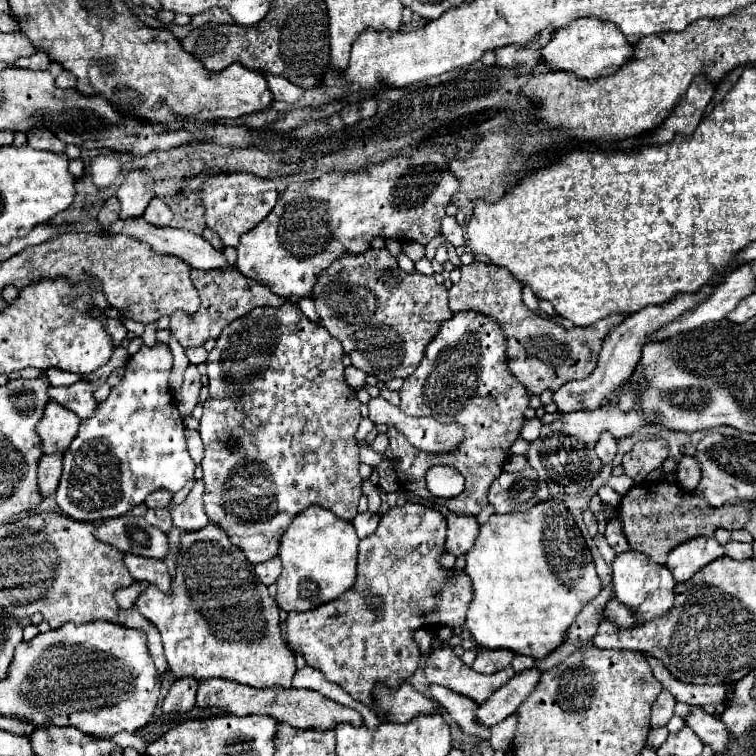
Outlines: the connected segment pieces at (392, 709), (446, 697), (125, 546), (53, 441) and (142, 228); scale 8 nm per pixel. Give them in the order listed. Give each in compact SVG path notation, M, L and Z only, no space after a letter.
M403 683L399 689L377 685L373 699L381 711L387 711L387 719L395 723L407 723L409 719L413 719L413 715L441 713L435 701L417 693L409 683Z
M429 685L427 693L445 707L445 711L455 719L455 723L463 729L463 733L469 735L477 735L481 739L489 739L489 729L483 725L475 725L475 711L477 711L477 703L473 703L473 699L465 697L465 695L457 695L445 687L437 687L437 685Z
M123 515L117 519L97 521L95 537L113 545L121 553L133 553L151 559L165 559L169 551L169 539L163 531L149 525L145 517Z
M49 399L45 413L37 425L37 433L43 441L43 453L63 453L69 447L71 439L77 435L79 421L81 419L77 419L73 411Z
M127 219L127 221L115 221L111 227L109 227L109 233L123 233L123 235L129 235L129 237L135 237L135 239L141 239L145 241L147 245L153 247L155 253L161 253L161 255L175 255L183 261L187 261L193 269L201 269L201 271L211 271L211 269L231 269L233 265L227 263L225 255L217 249L211 247L209 241L205 241L201 235L197 233L191 233L187 229L173 229L173 227L153 227L149 223L145 223L145 219Z

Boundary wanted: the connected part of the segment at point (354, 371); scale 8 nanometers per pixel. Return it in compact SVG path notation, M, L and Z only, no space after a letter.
M351 365L351 367L345 367L345 379L347 379L347 383L349 383L349 385L351 385L355 391L359 391L359 389L365 385L367 373Z

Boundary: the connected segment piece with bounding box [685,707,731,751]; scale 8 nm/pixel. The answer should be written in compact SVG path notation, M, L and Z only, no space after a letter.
M693 707L685 717L685 723L699 735L705 745L711 745L713 751L723 751L731 741L729 731L723 727L723 723L717 717L709 715L703 707Z

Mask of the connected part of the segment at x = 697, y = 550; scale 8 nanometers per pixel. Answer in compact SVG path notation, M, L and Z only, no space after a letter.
M697 537L689 539L689 543L681 543L681 547L675 547L669 553L667 567L675 581L681 583L719 557L725 557L725 549L713 537Z

